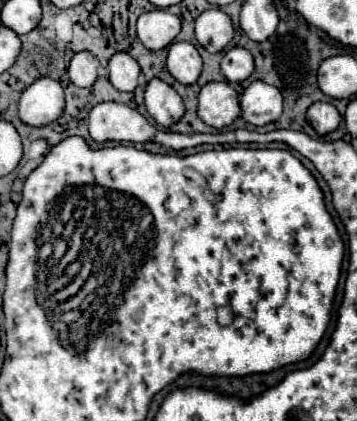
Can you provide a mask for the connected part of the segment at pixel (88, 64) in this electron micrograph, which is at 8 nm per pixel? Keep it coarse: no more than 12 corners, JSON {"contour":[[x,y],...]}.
{"contour":[[90,52],[70,60],[68,76],[76,86],[92,86],[100,62]]}

